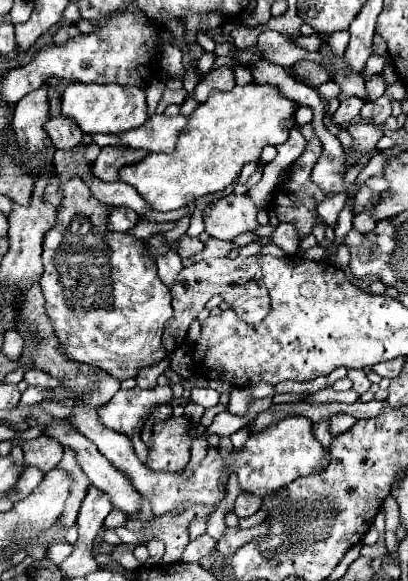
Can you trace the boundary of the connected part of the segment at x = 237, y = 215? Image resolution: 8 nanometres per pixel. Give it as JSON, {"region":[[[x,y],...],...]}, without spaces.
{"region":[[[228,194],[212,204],[212,210],[206,224],[206,234],[218,240],[232,242],[238,234],[248,230],[258,230],[260,224],[256,220],[258,206],[246,194]]]}

